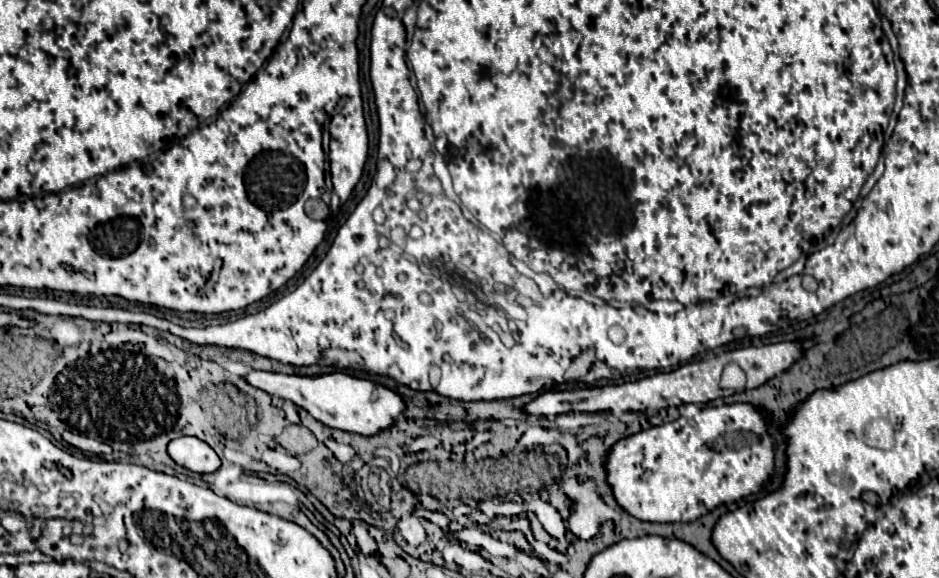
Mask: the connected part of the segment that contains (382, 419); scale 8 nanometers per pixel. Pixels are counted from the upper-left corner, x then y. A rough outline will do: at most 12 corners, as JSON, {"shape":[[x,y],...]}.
{"shape":[[250,371],[246,381],[326,427],[372,437],[406,411],[400,393],[332,371]]}

